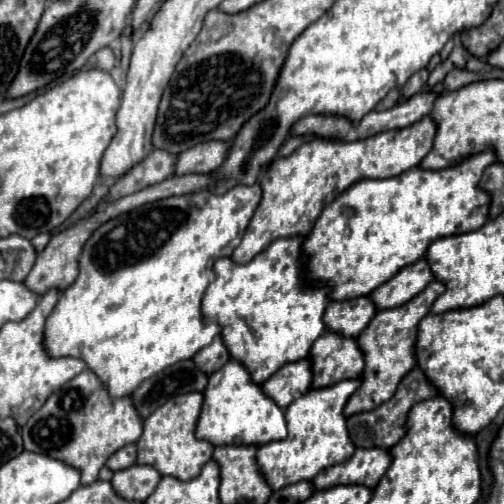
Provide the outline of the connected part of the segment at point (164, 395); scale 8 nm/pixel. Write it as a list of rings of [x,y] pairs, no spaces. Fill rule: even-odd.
[[[192,360],[178,362],[160,374],[144,380],[132,394],[132,404],[140,412],[140,418],[146,420],[156,408],[178,394],[188,392],[204,392],[208,376],[196,368]]]

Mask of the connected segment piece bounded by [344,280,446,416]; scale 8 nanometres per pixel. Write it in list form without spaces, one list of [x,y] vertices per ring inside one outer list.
[[[432,280],[418,296],[414,296],[410,302],[398,308],[380,310],[372,318],[372,324],[364,328],[364,332],[356,338],[362,356],[364,356],[364,370],[362,370],[362,382],[360,388],[348,398],[348,404],[344,406],[344,416],[352,416],[358,412],[368,412],[376,406],[380,406],[384,400],[392,398],[392,392],[396,392],[398,382],[406,372],[410,372],[416,366],[414,358],[414,342],[416,342],[416,326],[418,322],[430,312],[434,300],[444,292],[444,284],[438,280]]]

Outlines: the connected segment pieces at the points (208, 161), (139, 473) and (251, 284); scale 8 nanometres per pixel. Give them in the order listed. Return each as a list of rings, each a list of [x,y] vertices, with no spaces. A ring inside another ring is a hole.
[[[210,140],[208,144],[198,144],[188,152],[180,152],[176,158],[174,176],[184,176],[188,172],[210,172],[222,164],[228,152],[228,142]]]
[[[134,464],[126,470],[114,472],[110,484],[112,488],[116,488],[116,492],[120,492],[120,496],[124,496],[124,500],[144,502],[154,492],[160,478],[162,476],[152,466]]]
[[[280,238],[248,264],[220,258],[212,266],[216,280],[202,298],[202,320],[216,322],[232,360],[244,364],[254,384],[266,382],[278,368],[308,356],[314,340],[326,332],[322,314],[328,288],[308,288],[302,264],[304,238]]]

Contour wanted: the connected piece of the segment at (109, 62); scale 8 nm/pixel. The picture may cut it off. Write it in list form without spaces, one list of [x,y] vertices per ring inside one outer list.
[[[102,48],[100,52],[96,52],[96,64],[98,64],[98,68],[100,70],[112,70],[112,66],[116,64],[116,58],[114,58],[114,54],[112,54],[112,50],[110,48]]]

